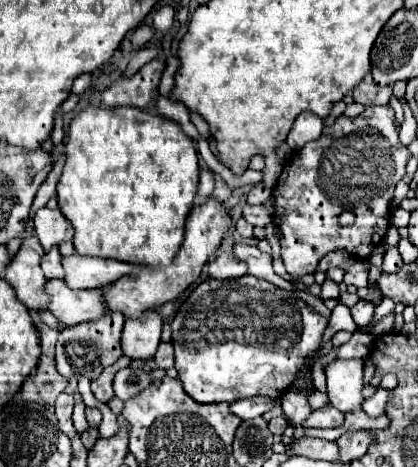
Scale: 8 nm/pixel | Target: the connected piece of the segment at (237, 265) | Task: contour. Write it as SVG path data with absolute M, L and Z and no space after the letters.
M220 253L214 257L208 265L208 277L212 279L238 279L248 273L248 267L244 261L240 261L234 253Z

